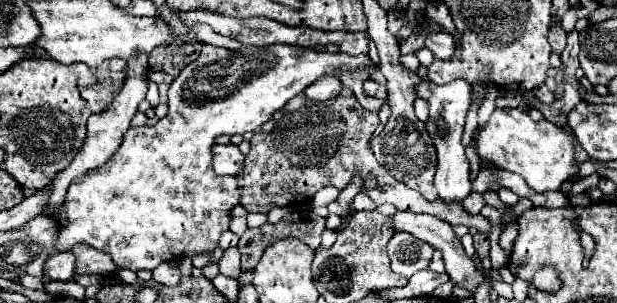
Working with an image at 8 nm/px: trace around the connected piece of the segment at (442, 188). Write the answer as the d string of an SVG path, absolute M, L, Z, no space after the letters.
M424 80L418 86L418 96L428 100L430 104L430 122L426 124L426 130L438 150L438 170L436 170L436 178L434 178L434 186L440 194L440 200L444 200L446 204L452 202L462 202L472 188L470 182L470 166L468 160L464 156L464 146L462 146L462 130L464 130L464 122L466 122L466 112L472 104L470 96L472 96L472 88L466 80L454 80L450 84L438 86L432 84L428 80Z

